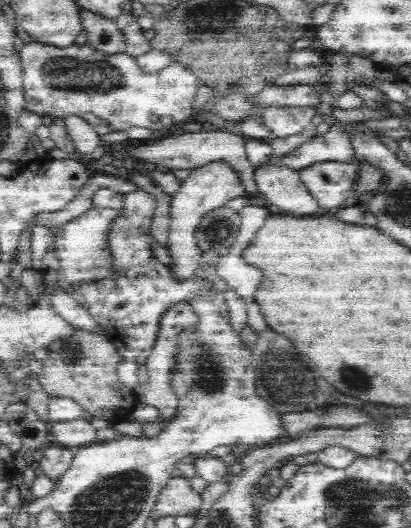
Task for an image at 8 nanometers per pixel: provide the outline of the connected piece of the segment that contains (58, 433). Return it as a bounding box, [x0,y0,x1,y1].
[51,418,97,448]

